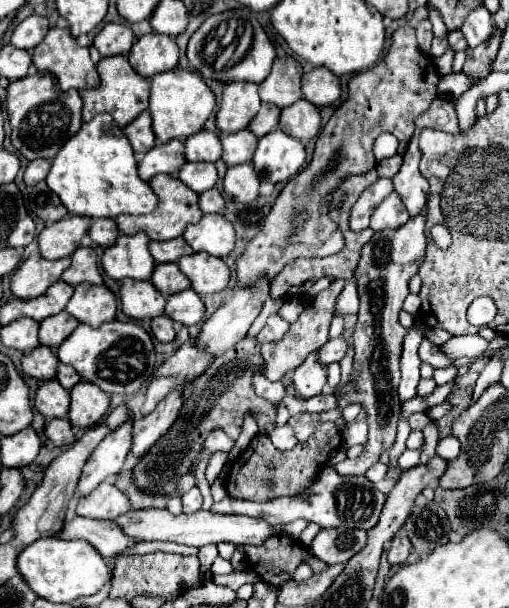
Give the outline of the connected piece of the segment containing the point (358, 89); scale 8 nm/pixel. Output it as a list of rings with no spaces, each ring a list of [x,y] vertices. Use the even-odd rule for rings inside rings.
[[[405,26],[393,32],[387,54],[373,68],[355,74],[349,80],[347,100],[335,110],[331,120],[321,130],[309,166],[285,184],[269,216],[265,218],[263,230],[245,246],[245,252],[235,260],[239,288],[249,288],[259,278],[273,280],[287,262],[299,256],[323,258],[337,254],[343,248],[341,230],[337,228],[337,224],[333,224],[333,220],[329,220],[329,214],[325,212],[325,200],[329,198],[329,192],[337,188],[341,176],[375,168],[373,142],[379,134],[391,132],[401,142],[411,140],[415,132],[415,118],[429,108],[429,104],[437,96],[439,82],[433,66],[427,66],[423,70],[419,64],[433,62],[419,50],[415,28]],[[299,210],[307,210],[309,220],[301,230],[293,234],[291,218]]]

